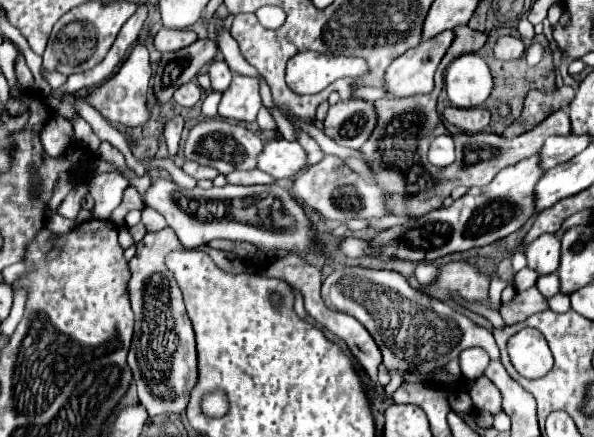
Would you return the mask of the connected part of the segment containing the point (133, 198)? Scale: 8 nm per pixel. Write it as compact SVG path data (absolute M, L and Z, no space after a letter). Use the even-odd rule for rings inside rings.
M130 186L126 192L124 192L124 198L122 198L122 204L114 210L112 218L114 218L114 224L120 226L120 222L124 220L124 216L130 212L130 210L142 210L144 204L142 204L142 196L138 194L138 190L134 186Z

